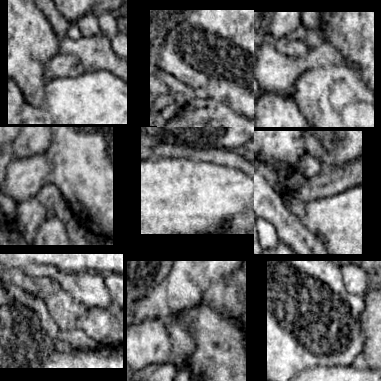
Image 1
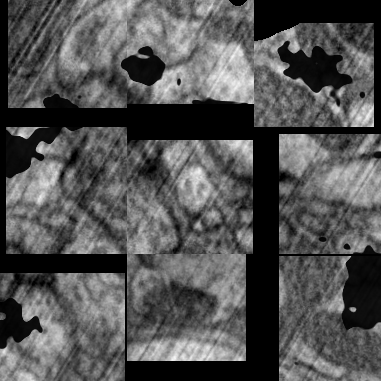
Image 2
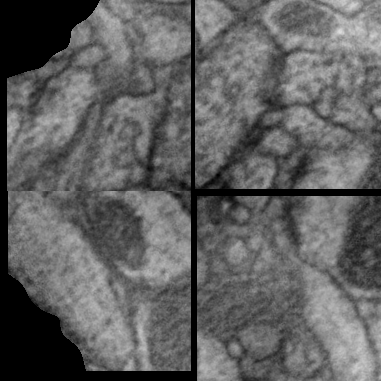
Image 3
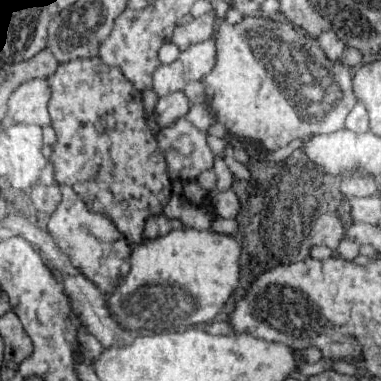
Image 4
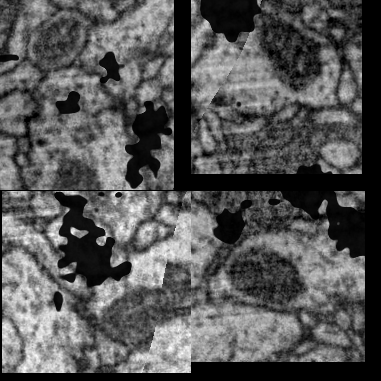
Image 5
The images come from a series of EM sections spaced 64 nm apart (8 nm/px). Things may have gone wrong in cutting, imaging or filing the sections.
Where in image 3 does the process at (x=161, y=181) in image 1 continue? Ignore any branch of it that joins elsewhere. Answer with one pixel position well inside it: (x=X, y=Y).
(x=56, y=267)

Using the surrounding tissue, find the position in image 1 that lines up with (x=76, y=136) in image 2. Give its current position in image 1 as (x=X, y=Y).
(x=187, y=343)

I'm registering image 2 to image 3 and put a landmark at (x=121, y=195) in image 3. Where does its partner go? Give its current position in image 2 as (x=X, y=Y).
(x=143, y=287)

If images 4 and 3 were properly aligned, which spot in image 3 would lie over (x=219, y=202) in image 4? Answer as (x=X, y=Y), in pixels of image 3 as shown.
(x=227, y=237)

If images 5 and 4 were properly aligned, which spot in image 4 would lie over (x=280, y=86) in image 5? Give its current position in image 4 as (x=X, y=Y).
(x=295, y=116)

